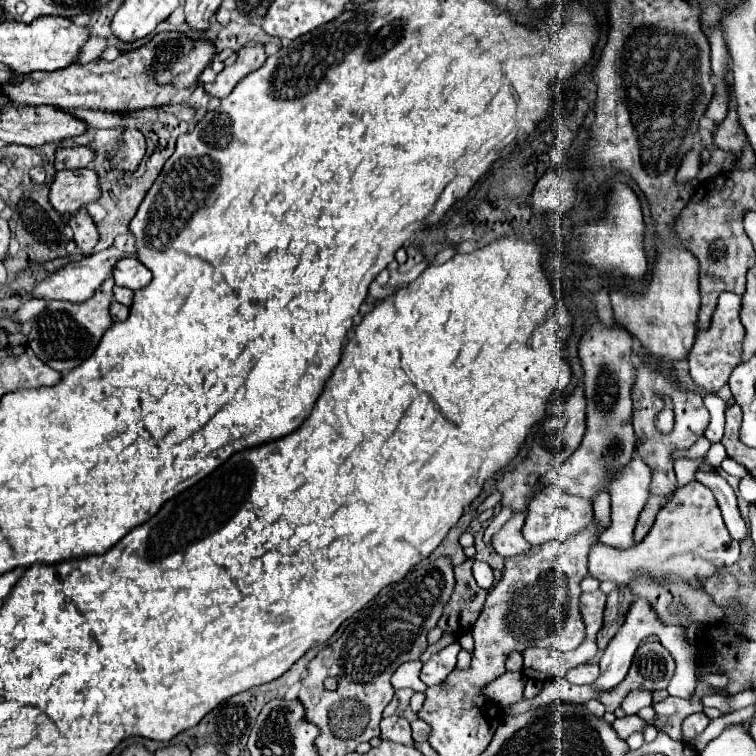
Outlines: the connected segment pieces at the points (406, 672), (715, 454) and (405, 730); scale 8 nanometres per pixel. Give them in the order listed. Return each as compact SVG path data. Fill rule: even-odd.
M413 660L413 662L401 664L401 666L395 670L391 682L393 682L395 688L413 688L413 690L417 692L425 692L425 688L427 688L427 686L419 680L419 660L417 660L417 662Z
M721 442L711 445L710 450L705 456L705 461L713 468L719 468L721 463L727 458L727 453Z
M387 716L381 720L381 738L399 742L399 744L413 744L409 720L403 716Z

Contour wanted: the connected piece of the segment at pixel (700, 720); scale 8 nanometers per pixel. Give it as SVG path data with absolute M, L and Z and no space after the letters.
M701 712L701 714L691 714L683 720L683 738L687 742L691 742L697 734L701 734L705 730L705 726L709 724L709 718Z

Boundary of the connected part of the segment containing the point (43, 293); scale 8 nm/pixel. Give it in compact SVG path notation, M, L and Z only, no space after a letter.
M107 248L107 250L103 250L103 252L97 252L97 254L93 254L93 256L83 258L83 260L79 260L79 262L69 262L69 264L57 268L53 274L49 274L43 282L39 282L39 284L33 288L31 296L33 296L33 298L41 298L41 300L49 300L49 302L51 302L51 300L63 300L63 302L73 302L73 304L85 302L85 300L89 300L89 298L93 296L93 292L111 276L113 266L115 266L117 260L123 258L123 256L127 256L127 254L121 252L121 250L117 250L117 248Z

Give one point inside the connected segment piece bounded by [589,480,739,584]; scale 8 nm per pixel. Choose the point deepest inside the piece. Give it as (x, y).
(689, 539)

